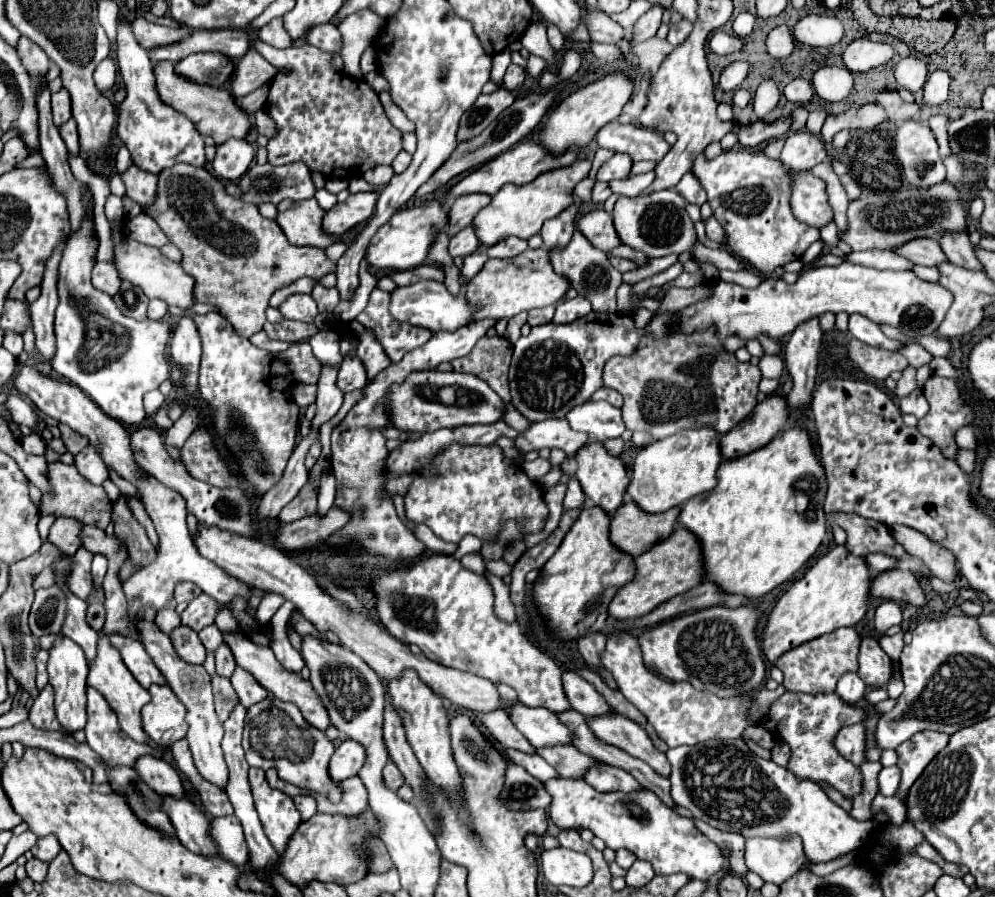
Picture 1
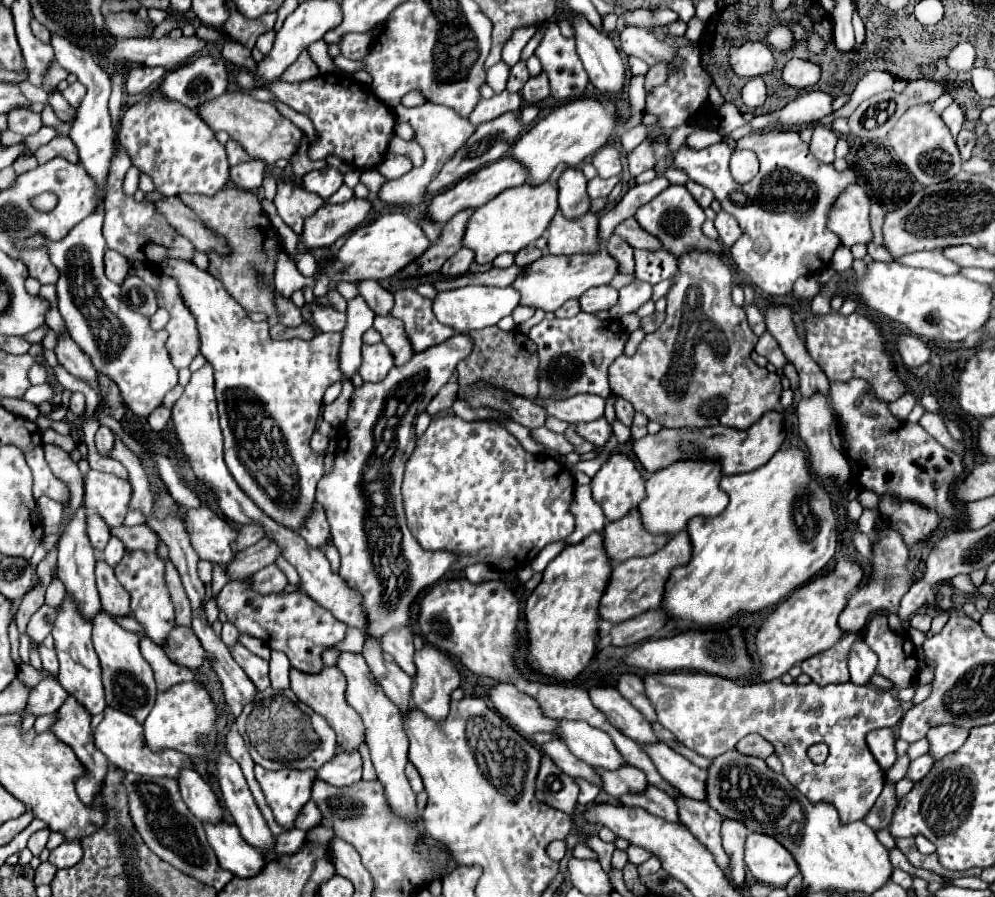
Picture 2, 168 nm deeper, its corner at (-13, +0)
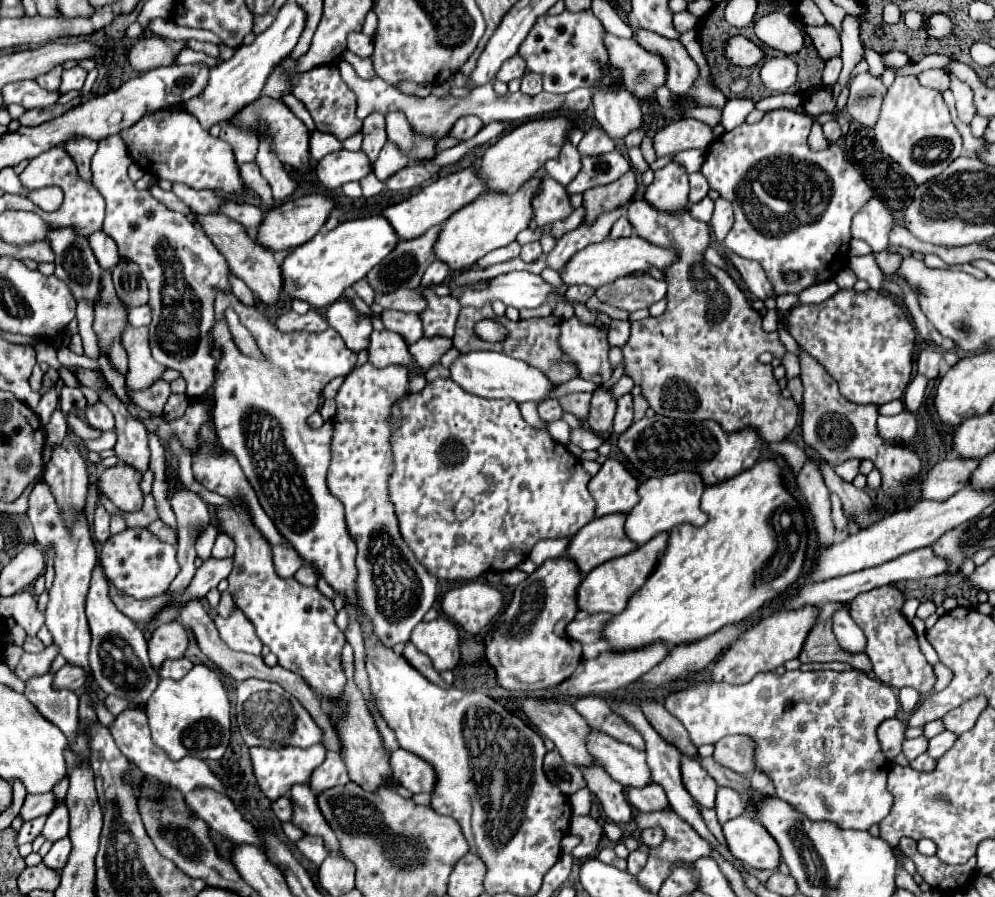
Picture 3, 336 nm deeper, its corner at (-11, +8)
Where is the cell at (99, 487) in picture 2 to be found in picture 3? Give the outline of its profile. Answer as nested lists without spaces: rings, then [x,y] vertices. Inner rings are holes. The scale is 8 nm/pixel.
[[[117,464],[113,468],[103,470],[97,480],[97,490],[101,496],[109,498],[123,512],[137,512],[143,504],[143,494],[139,490],[141,474],[127,466]]]

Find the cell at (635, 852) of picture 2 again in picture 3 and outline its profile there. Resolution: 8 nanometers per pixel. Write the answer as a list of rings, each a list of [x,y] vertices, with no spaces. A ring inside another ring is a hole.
[[[647,828],[647,830],[641,832],[639,842],[649,850],[649,848],[653,848],[653,846],[659,846],[659,844],[661,844],[661,838],[663,838],[661,830],[657,830],[657,828]]]

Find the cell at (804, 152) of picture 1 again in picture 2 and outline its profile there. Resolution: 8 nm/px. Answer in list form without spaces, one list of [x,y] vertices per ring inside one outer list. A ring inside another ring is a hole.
[[[815,126],[815,134],[811,138],[811,152],[815,154],[815,158],[819,158],[821,162],[827,162],[831,164],[835,160],[835,154],[833,154],[833,148],[837,144],[839,136],[837,132],[833,132],[831,128],[827,126]]]

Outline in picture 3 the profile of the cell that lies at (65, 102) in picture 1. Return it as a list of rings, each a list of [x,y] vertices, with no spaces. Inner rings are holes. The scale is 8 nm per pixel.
[[[75,66],[71,70],[65,70],[63,72],[63,82],[61,82],[59,90],[63,90],[63,94],[71,92],[71,90],[81,90],[85,78],[87,78],[87,72],[83,68],[79,68],[79,66]]]

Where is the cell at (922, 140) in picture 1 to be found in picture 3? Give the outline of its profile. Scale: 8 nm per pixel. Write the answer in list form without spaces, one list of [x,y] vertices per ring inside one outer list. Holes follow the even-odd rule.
[[[917,76],[895,78],[883,102],[879,122],[873,130],[883,154],[899,162],[899,166],[915,180],[915,184],[935,178],[961,156],[961,136],[951,120],[943,96],[933,88],[921,86]]]

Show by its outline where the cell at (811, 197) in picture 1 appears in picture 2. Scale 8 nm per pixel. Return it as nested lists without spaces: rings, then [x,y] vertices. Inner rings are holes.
[[[859,184],[849,186],[835,202],[829,214],[829,228],[839,234],[843,246],[869,244],[873,240],[873,230],[869,222],[871,198],[867,190]]]

